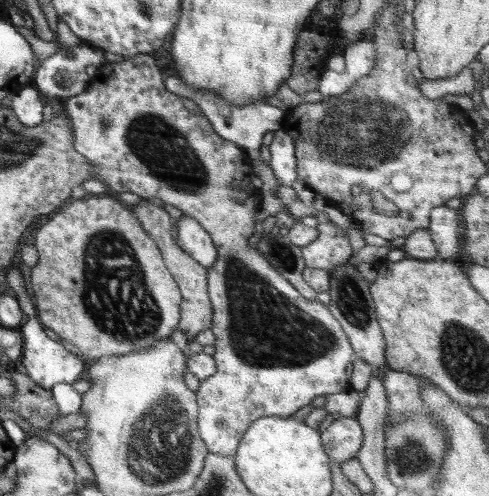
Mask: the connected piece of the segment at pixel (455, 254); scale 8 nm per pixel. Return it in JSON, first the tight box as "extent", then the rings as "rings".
{"extent":[428,204,464,262],"rings":[[[445,204],[437,206],[429,214],[428,232],[437,248],[436,260],[459,262],[459,252],[464,234],[464,220],[460,210],[449,209]]]}

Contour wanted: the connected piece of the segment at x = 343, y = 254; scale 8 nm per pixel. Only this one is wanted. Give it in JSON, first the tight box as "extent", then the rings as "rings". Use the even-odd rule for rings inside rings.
{"extent":[301,219,353,271],"rings":[[[321,219],[317,228],[316,240],[301,247],[301,255],[307,267],[330,271],[353,256],[344,230],[327,219]]]}

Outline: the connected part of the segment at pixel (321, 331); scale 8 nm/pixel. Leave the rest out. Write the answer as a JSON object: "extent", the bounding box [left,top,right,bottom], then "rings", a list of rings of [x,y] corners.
{"extent":[63,54,357,456],"rings":[[[138,54],[133,57],[125,57],[125,59],[119,63],[104,62],[104,64],[97,67],[96,76],[91,78],[91,84],[87,90],[78,96],[71,96],[63,100],[63,108],[71,115],[71,121],[74,125],[74,145],[80,154],[86,155],[86,157],[94,163],[94,169],[96,170],[95,178],[105,182],[112,192],[132,192],[132,194],[138,194],[138,196],[143,199],[176,206],[184,215],[191,216],[202,228],[206,229],[206,232],[208,232],[213,243],[216,245],[217,261],[207,269],[207,291],[213,308],[212,324],[209,328],[215,334],[215,352],[213,357],[217,364],[217,369],[210,378],[207,378],[204,382],[200,382],[199,389],[196,391],[198,405],[197,426],[199,436],[209,453],[220,454],[220,456],[234,456],[246,430],[259,418],[264,418],[265,416],[288,418],[289,416],[294,416],[303,406],[312,403],[312,400],[314,400],[316,396],[327,396],[349,390],[350,382],[346,375],[346,366],[348,366],[350,362],[353,362],[357,356],[349,343],[349,338],[341,329],[340,323],[329,311],[329,308],[319,300],[308,300],[304,298],[288,280],[280,276],[280,274],[270,266],[268,260],[260,254],[256,246],[251,246],[248,243],[248,238],[256,231],[255,219],[262,201],[260,188],[255,187],[250,182],[254,172],[248,156],[235,142],[230,142],[222,138],[219,134],[216,134],[210,121],[204,115],[196,115],[189,112],[188,109],[182,105],[179,95],[170,93],[164,89],[165,80],[160,71],[161,68],[156,65],[152,56],[153,54]]]}

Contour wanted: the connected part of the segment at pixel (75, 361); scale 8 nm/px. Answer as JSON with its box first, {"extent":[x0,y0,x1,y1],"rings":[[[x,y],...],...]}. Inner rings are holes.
{"extent":[6,270,84,390],"rings":[[[10,270],[6,274],[6,282],[8,282],[10,290],[16,292],[21,311],[29,316],[28,321],[24,321],[24,325],[18,327],[21,331],[23,347],[20,358],[22,358],[21,363],[26,367],[27,374],[40,386],[46,387],[48,390],[52,390],[54,384],[68,383],[72,385],[78,380],[78,376],[84,372],[84,362],[80,358],[76,358],[74,353],[66,352],[57,341],[50,340],[44,334],[40,322],[36,320],[37,310],[35,309],[35,304],[30,301],[30,296],[26,293],[22,274],[18,270]]]}

